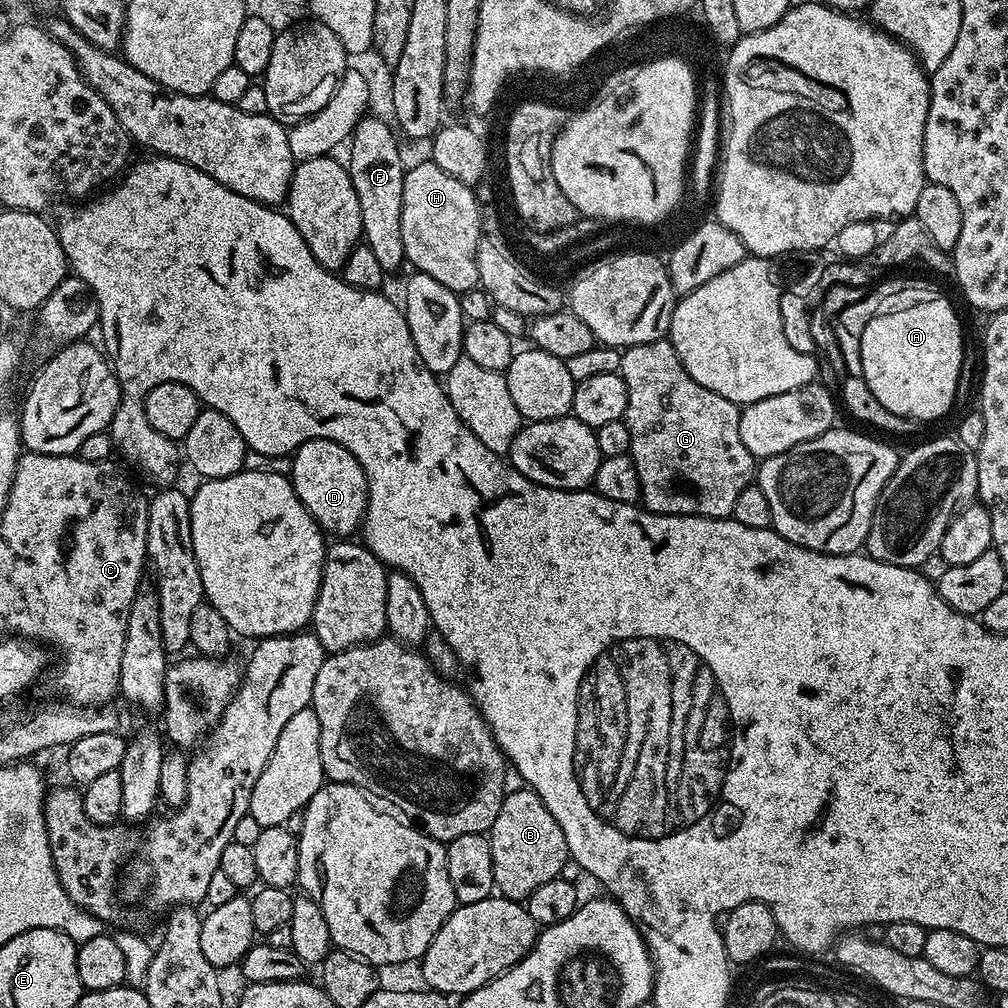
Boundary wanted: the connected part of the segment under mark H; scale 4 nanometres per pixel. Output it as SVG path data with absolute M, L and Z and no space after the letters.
M431 161L407 169L402 186L402 246L404 259L434 282L465 294L479 285L476 251L482 239L480 204L475 191Z

